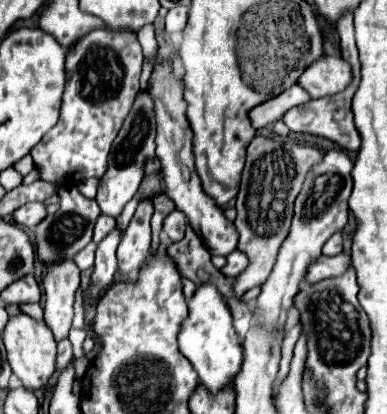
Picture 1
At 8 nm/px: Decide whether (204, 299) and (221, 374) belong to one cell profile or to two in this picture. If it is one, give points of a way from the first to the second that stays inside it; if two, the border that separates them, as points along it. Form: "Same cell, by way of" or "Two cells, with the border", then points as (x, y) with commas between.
Same cell, by way of (214, 335)

